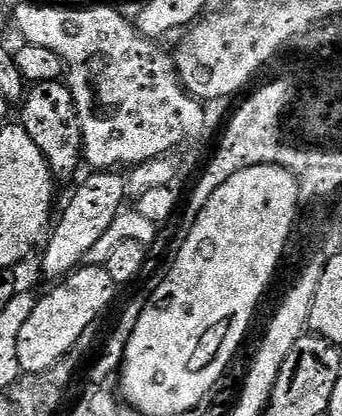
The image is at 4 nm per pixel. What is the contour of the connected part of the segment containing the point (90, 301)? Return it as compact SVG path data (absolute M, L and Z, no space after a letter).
M82 264L53 288L55 290L38 298L36 308L32 308L32 316L28 316L24 328L20 328L16 356L27 374L43 373L60 361L80 339L84 328L99 321L98 313L113 300L116 293L114 281L112 276L108 276L105 265Z

